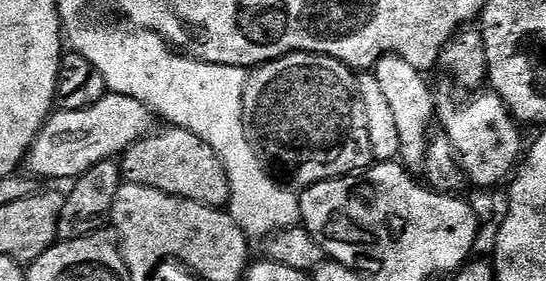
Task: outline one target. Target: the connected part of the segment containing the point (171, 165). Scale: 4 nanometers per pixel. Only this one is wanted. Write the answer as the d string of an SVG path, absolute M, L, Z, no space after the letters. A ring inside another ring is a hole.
M163 126L160 132L152 131L150 134L141 137L136 144L132 144L121 156L121 171L123 179L129 184L140 184L149 186L153 190L161 190L170 196L176 196L182 200L192 200L198 204L204 204L210 208L222 209L231 203L231 187L227 171L223 165L223 159L197 134L193 134L184 128L174 126Z

